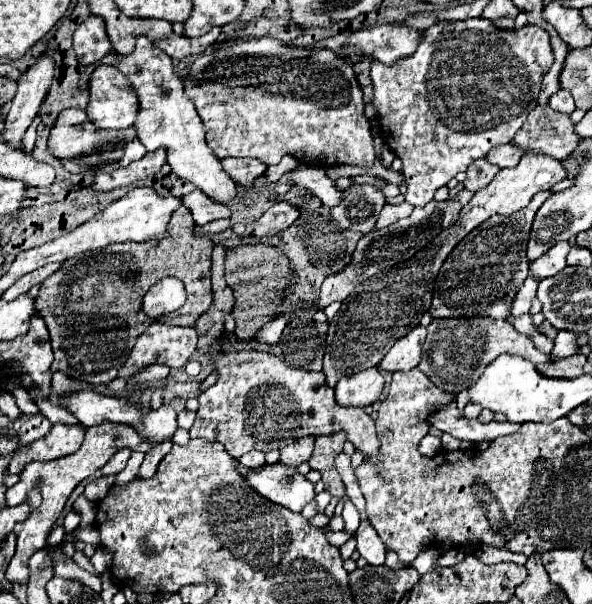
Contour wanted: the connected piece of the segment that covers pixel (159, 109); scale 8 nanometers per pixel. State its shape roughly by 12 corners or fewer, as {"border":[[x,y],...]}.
{"border":[[146,36],[114,66],[140,108],[146,150],[228,204],[236,184],[208,150],[172,58]]}

